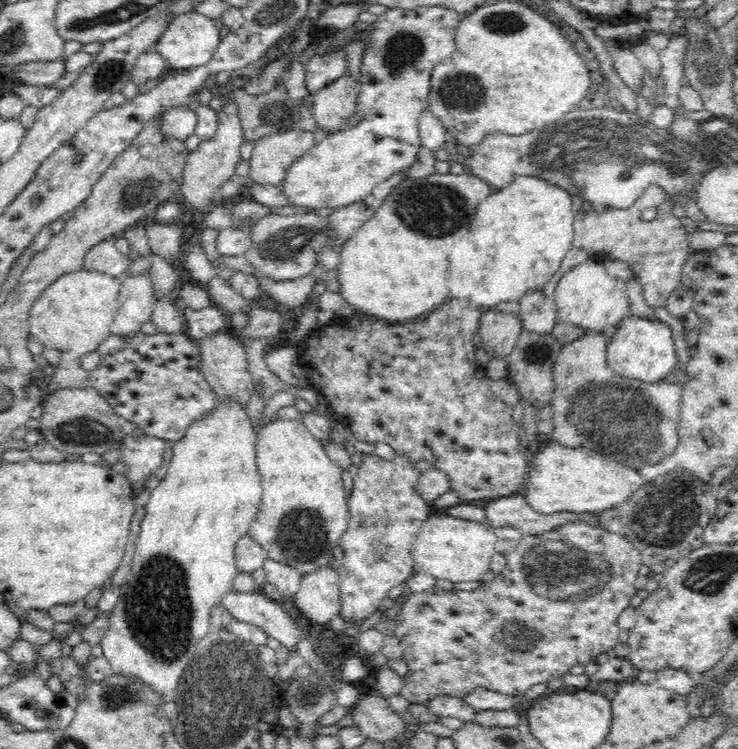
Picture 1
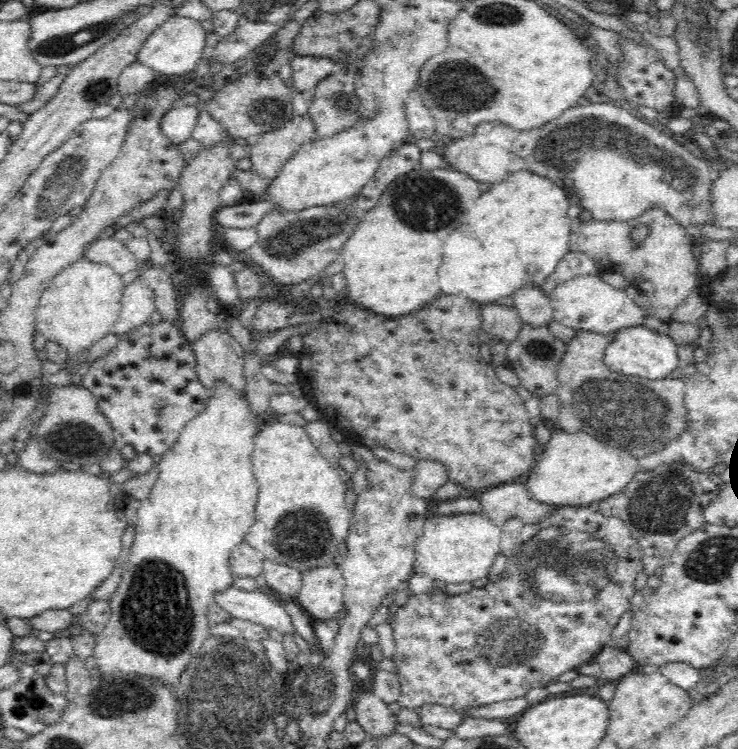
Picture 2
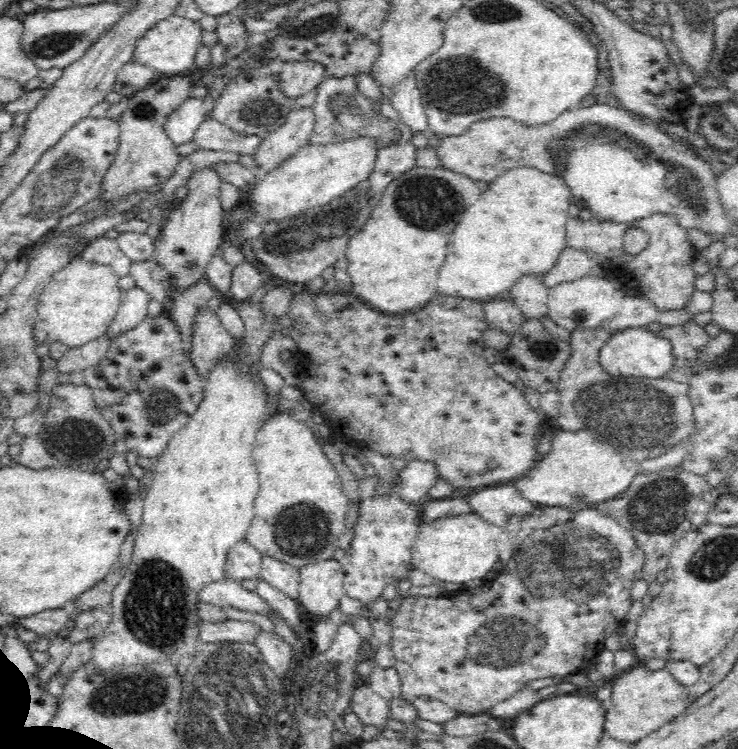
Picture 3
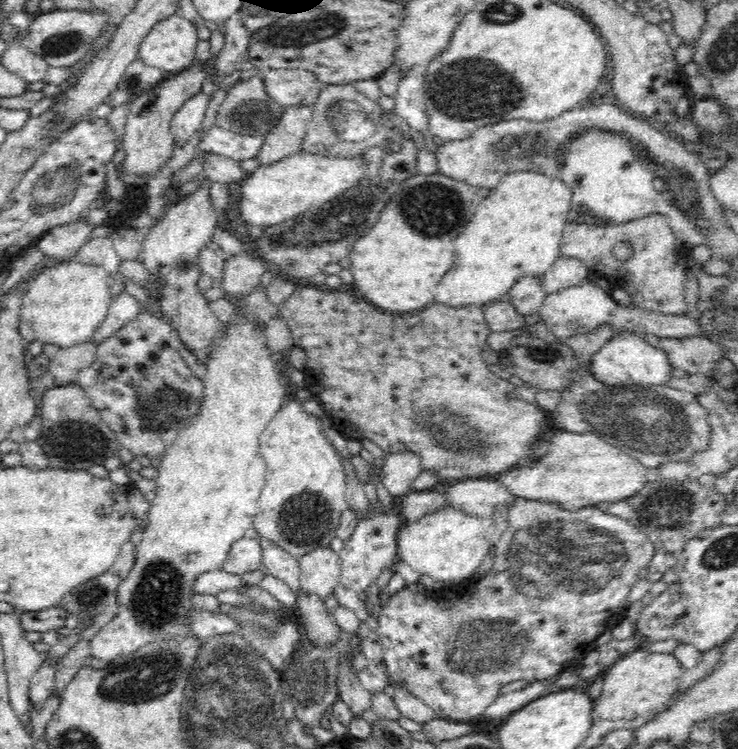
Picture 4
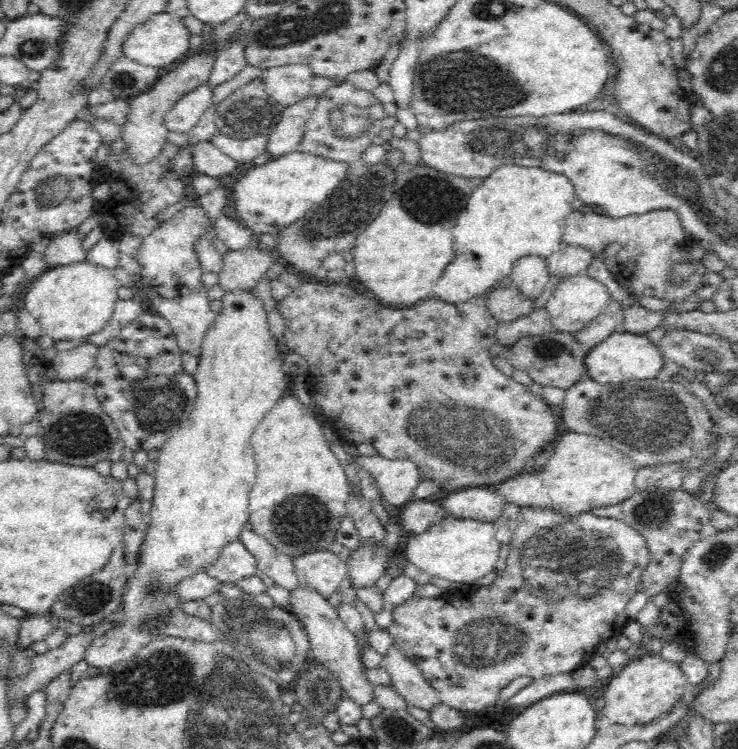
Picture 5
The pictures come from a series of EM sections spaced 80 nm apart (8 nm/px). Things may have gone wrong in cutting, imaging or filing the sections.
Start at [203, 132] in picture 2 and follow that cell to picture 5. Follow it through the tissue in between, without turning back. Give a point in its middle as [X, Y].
[243, 150]

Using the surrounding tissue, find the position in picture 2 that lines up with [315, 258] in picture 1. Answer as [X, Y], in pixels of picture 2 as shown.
[317, 258]

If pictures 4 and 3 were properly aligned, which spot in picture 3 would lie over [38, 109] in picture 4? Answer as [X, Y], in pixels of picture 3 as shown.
[26, 110]

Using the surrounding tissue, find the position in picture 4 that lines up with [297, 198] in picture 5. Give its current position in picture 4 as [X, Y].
[294, 200]

